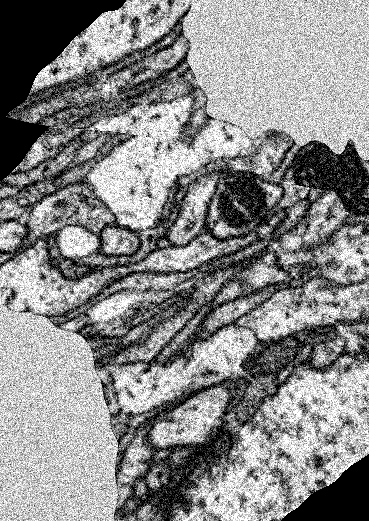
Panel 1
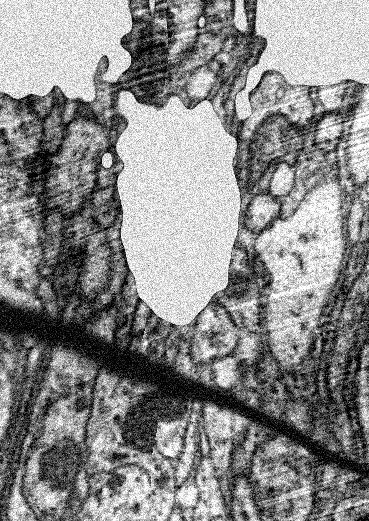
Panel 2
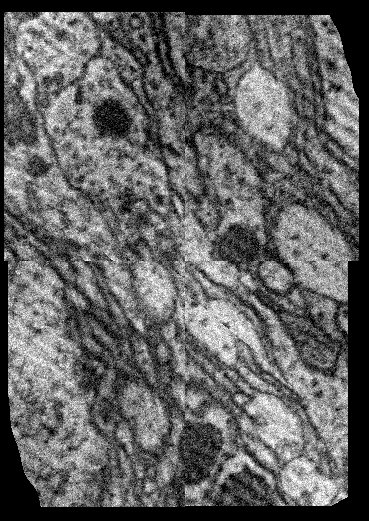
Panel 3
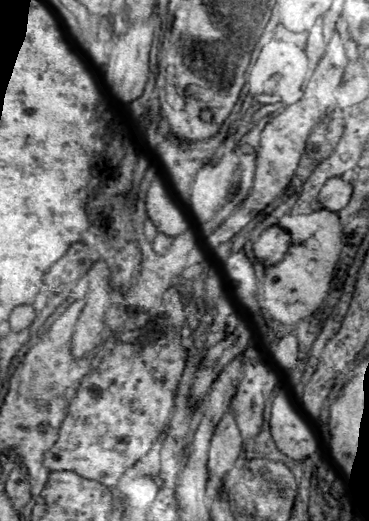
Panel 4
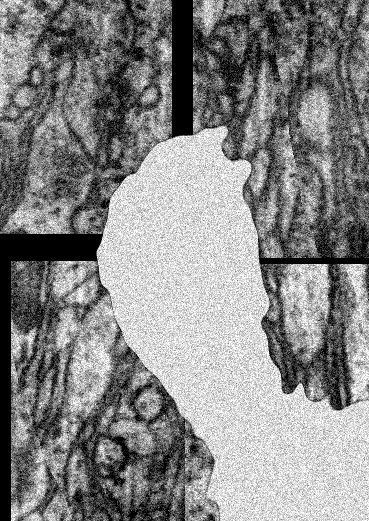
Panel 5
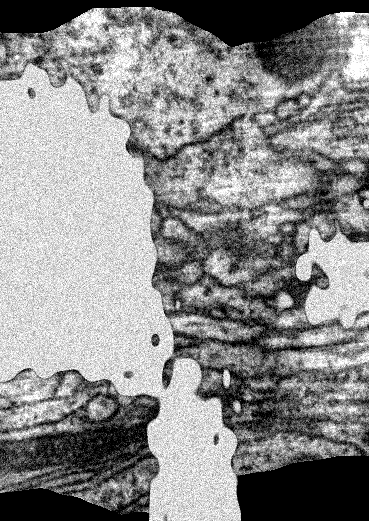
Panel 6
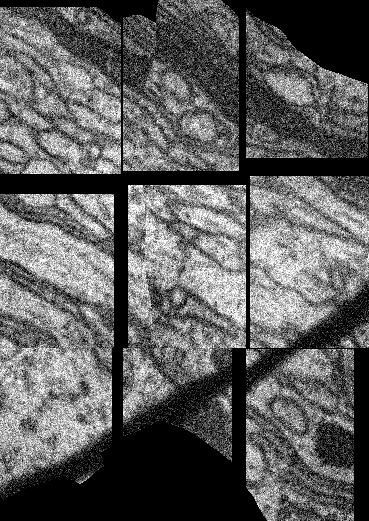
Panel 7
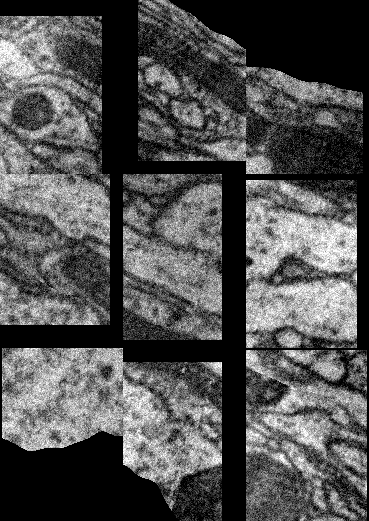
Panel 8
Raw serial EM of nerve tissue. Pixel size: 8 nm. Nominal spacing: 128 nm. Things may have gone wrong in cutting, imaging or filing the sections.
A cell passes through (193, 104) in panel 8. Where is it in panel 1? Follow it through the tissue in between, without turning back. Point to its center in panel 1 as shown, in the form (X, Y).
(115, 240)

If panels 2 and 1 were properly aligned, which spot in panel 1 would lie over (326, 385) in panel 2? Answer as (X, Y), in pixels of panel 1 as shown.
(166, 64)

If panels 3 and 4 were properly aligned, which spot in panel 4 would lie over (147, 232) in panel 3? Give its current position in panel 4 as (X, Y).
(151, 307)

